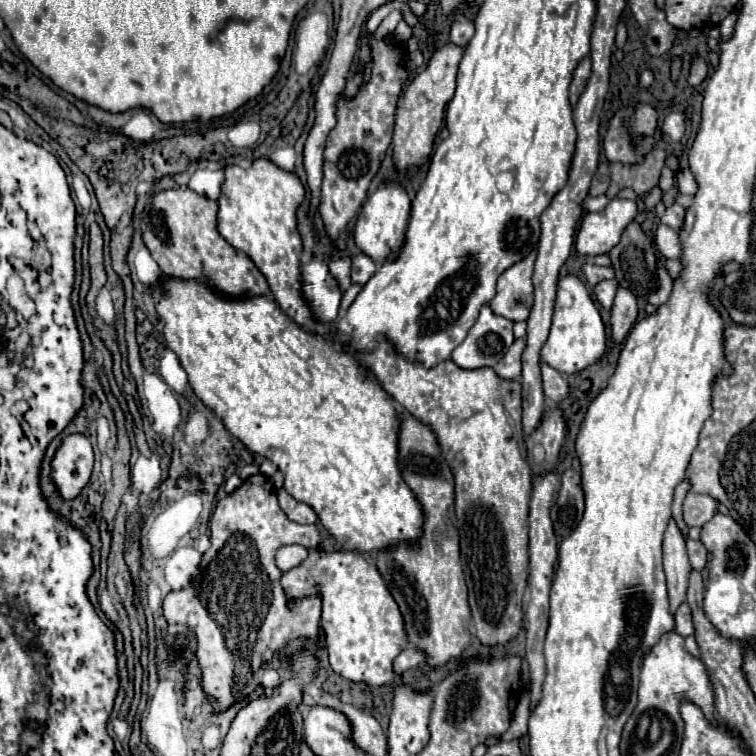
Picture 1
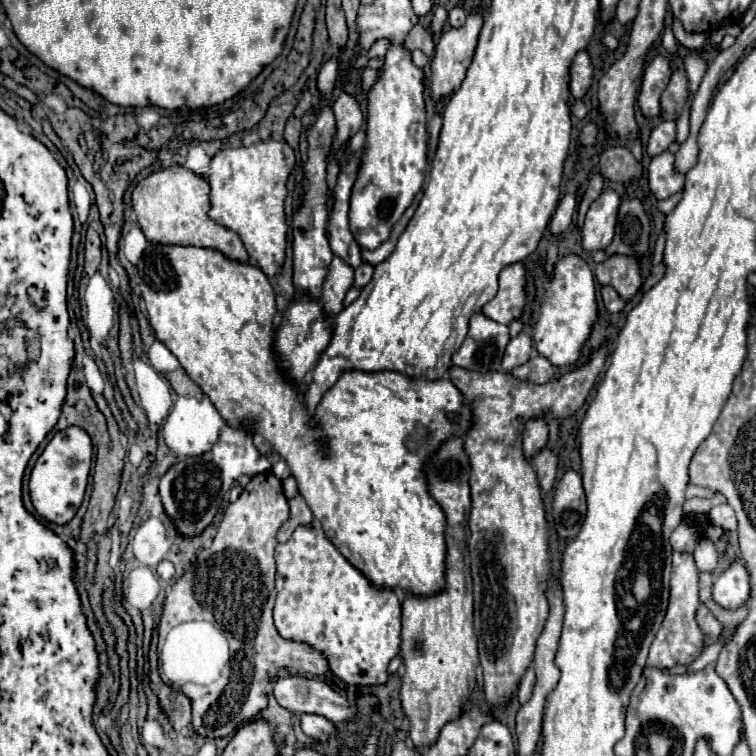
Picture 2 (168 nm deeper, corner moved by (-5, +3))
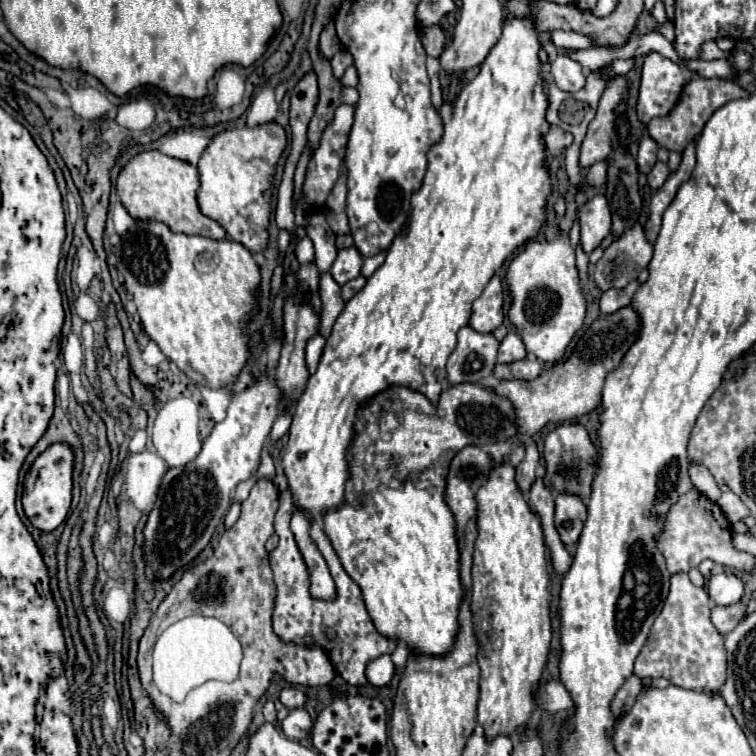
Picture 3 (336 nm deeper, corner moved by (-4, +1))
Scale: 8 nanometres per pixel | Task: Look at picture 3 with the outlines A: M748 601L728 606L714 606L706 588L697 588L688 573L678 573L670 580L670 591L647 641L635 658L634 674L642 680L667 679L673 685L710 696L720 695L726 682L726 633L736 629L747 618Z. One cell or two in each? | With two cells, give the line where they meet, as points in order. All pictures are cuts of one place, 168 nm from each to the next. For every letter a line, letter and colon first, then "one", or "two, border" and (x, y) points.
A: two, border (713, 605), (709, 615), (710, 621), (723, 636)

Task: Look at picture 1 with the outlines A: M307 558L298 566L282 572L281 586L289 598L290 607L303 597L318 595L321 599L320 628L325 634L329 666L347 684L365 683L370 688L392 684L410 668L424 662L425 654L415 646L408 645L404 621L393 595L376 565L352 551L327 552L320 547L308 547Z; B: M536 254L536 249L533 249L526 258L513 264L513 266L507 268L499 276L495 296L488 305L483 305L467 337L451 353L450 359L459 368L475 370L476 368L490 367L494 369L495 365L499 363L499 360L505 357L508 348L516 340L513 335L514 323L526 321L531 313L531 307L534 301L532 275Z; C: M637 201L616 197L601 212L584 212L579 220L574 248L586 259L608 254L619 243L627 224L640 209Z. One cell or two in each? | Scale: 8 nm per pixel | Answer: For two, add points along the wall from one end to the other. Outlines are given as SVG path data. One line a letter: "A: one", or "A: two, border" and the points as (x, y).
A: two, border (407, 644), (391, 664), (392, 671), (397, 677)
B: two, border (488, 304), (495, 313), (514, 322)
C: one

